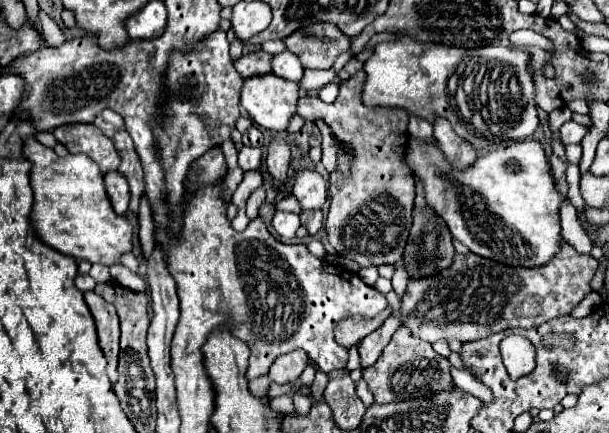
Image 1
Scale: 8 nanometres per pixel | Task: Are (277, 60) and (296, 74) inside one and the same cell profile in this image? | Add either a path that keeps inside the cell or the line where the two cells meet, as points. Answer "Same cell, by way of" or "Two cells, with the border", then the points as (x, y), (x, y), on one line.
Same cell, by way of (290, 62)

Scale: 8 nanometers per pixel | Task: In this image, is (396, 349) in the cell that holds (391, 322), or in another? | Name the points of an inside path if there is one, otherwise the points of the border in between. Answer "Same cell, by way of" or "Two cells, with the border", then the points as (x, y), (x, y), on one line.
Two cells, with the border (365, 368), (373, 365), (380, 358), (382, 351), (390, 343), (392, 335), (400, 328), (401, 324)

